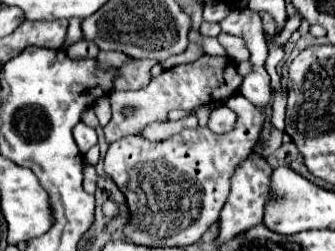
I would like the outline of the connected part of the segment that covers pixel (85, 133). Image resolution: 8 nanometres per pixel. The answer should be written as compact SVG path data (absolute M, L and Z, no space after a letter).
M79 122L75 128L73 128L73 138L81 150L81 154L85 154L93 144L97 144L97 134L93 128L89 128L87 124Z

